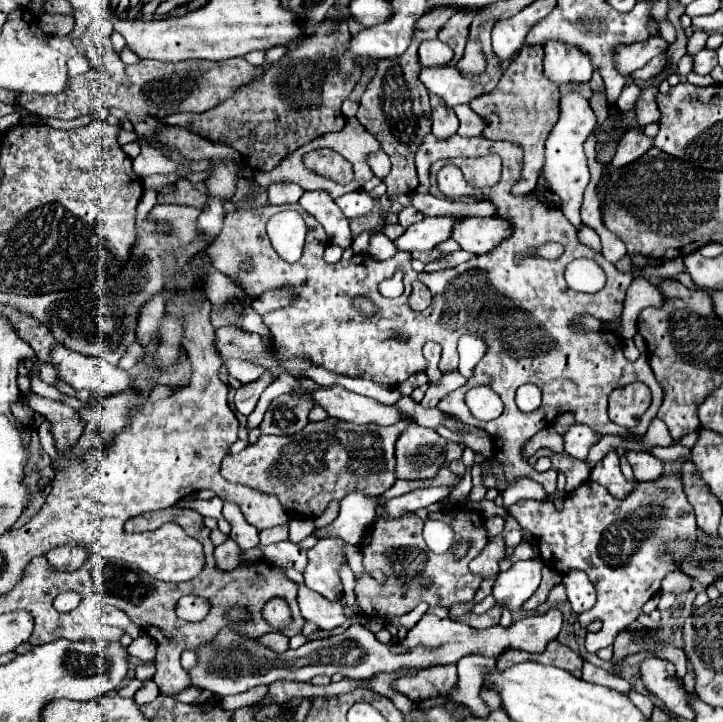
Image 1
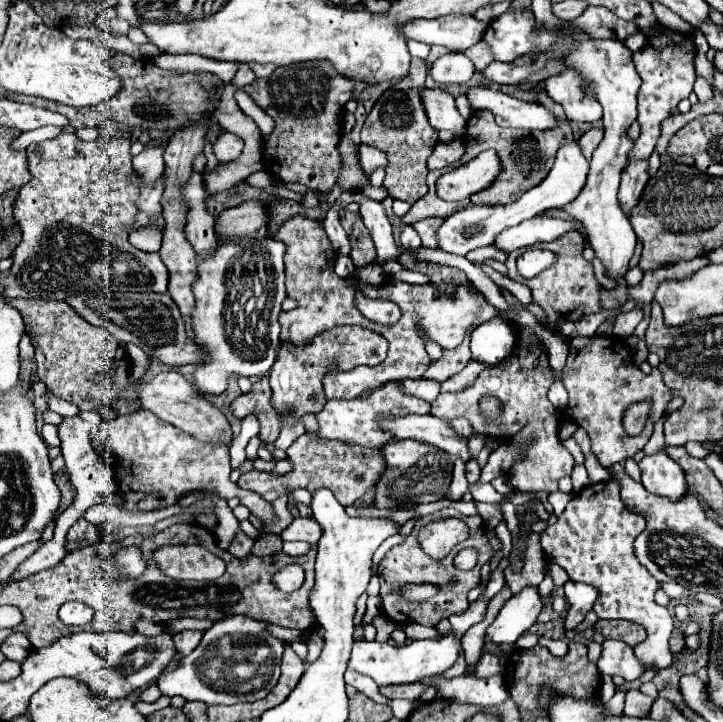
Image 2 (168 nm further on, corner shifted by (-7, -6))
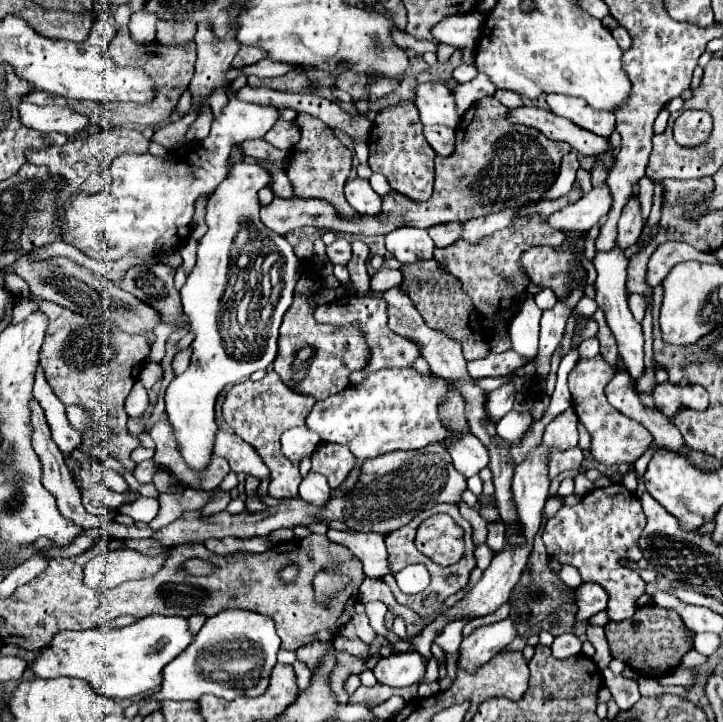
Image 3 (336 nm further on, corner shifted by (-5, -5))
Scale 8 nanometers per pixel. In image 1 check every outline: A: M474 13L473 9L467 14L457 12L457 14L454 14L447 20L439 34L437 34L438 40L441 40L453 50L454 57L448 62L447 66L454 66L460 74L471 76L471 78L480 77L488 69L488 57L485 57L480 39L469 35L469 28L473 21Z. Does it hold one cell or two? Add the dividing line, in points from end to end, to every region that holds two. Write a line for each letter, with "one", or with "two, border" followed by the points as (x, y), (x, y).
A: two, border (469, 35), (464, 44), (464, 51), (454, 66)

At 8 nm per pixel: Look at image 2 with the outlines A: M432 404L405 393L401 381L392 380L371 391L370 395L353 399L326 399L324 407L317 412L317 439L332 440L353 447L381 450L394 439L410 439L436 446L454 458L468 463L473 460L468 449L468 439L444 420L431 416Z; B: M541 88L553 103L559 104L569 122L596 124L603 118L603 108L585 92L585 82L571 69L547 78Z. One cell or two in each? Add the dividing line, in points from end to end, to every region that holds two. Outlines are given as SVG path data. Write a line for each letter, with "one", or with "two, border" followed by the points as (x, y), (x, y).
A: two, border (430, 414), (406, 414), (396, 418), (384, 418), (381, 421), (381, 425), (395, 438)
B: one

